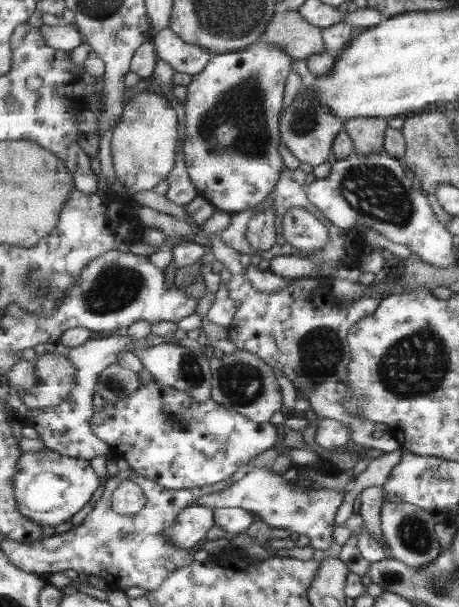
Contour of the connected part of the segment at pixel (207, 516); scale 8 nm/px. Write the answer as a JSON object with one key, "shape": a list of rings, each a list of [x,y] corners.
{"shape":[[[196,505],[187,507],[179,513],[174,525],[166,529],[167,537],[175,542],[176,547],[192,549],[202,537],[215,525],[215,509]]]}

